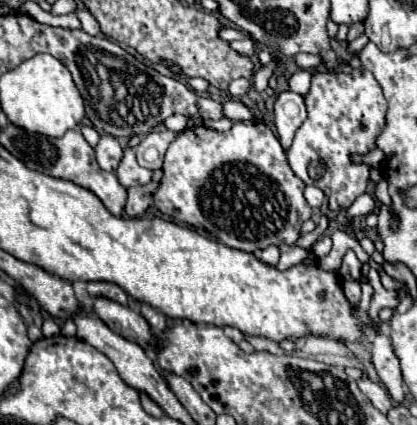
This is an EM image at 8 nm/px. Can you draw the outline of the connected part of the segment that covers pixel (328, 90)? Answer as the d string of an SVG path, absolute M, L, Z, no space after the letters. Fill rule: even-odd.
M359 67L349 75L337 71L315 71L311 89L305 95L307 119L297 129L287 161L293 173L309 185L323 189L331 211L343 211L369 187L369 165L353 161L353 155L371 153L379 131L383 131L387 101L371 71Z

